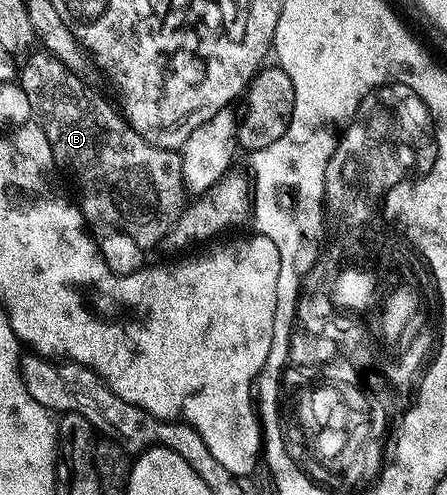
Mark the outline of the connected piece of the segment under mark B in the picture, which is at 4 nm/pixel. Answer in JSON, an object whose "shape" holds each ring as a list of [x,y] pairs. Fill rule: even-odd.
{"shape":[[[32,52],[26,58],[28,61],[21,65],[17,73],[17,84],[25,91],[29,107],[33,107],[35,122],[41,131],[45,131],[45,139],[49,139],[56,166],[75,177],[79,184],[77,204],[83,210],[84,217],[88,222],[100,221],[107,225],[103,227],[129,235],[144,251],[151,251],[154,245],[162,246],[169,231],[189,205],[187,185],[183,181],[182,156],[174,148],[164,147],[138,133],[120,110],[118,113],[109,102],[83,82],[84,78],[80,74],[69,71],[65,63],[50,53],[38,52]]]}

